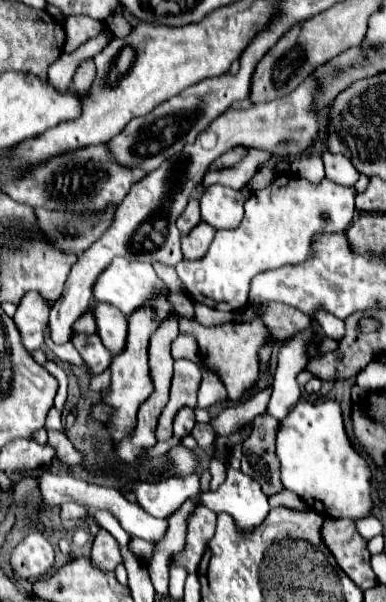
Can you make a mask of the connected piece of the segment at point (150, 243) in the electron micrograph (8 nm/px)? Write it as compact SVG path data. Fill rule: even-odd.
M306 77L306 81L288 97L250 107L248 111L222 113L218 119L212 121L208 129L204 129L196 137L192 145L172 155L172 159L166 159L156 171L148 173L146 179L136 183L130 189L128 197L116 209L116 219L112 227L108 227L108 231L92 247L88 247L88 251L84 251L72 267L66 279L64 293L50 311L52 341L60 345L70 339L72 323L90 307L92 283L96 283L96 275L100 275L100 271L104 271L104 267L108 267L114 257L128 257L148 263L158 261L170 267L176 267L176 263L182 261L180 231L176 229L176 219L192 197L196 183L200 183L216 157L234 147L260 147L272 151L274 155L300 155L302 151L306 151L318 133L318 113L312 111L314 89L314 81Z

